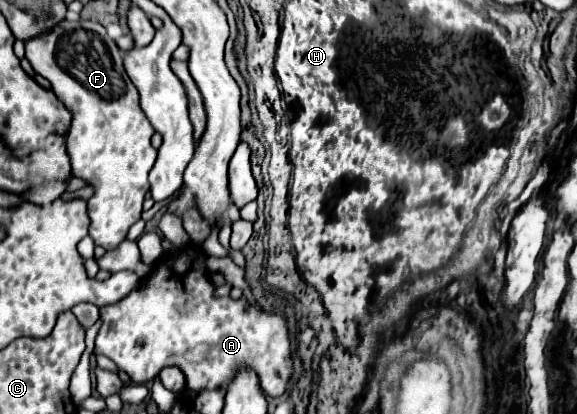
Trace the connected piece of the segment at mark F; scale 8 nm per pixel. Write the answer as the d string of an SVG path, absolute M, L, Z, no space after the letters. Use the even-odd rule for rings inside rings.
M60 21L48 33L32 37L24 41L26 59L32 69L50 81L52 91L64 101L64 105L72 111L72 127L66 137L66 151L72 165L72 175L90 181L96 189L94 197L88 199L88 215L90 215L90 237L94 245L104 247L106 251L116 249L128 235L128 229L140 219L142 203L146 193L150 191L148 173L156 161L156 149L150 145L150 137L154 133L152 125L140 113L136 87L128 81L122 67L122 53L116 43L106 35L104 27L94 21Z

